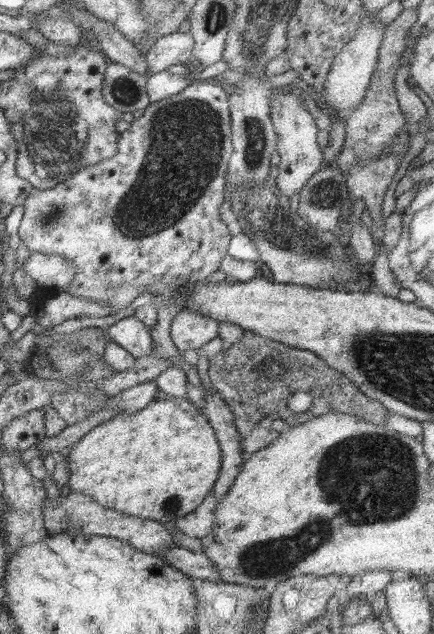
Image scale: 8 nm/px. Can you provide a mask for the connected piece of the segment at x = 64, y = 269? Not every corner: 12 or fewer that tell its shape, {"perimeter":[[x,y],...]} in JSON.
{"perimeter":[[31,252],[19,268],[39,287],[59,290],[75,267],[59,255]]}

